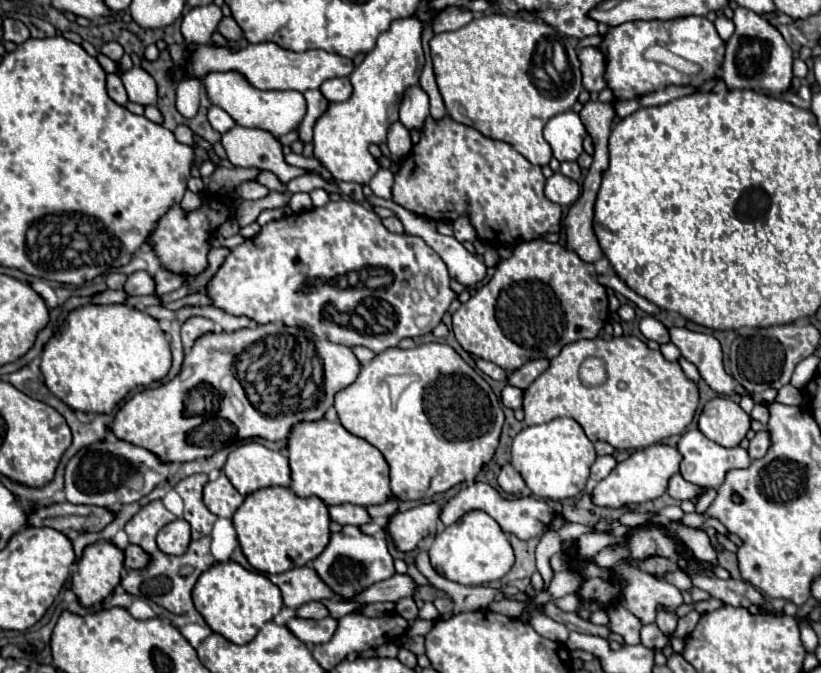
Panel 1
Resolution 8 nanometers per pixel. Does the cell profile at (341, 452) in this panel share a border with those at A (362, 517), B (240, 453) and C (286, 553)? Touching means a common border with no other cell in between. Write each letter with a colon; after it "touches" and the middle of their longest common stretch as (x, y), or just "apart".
A: touches (348, 503)
B: touches (289, 468)
C: touches (308, 496)

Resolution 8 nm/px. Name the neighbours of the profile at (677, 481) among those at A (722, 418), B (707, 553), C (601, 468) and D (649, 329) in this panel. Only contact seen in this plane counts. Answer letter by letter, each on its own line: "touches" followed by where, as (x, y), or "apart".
A: apart
B: apart
C: apart
D: apart

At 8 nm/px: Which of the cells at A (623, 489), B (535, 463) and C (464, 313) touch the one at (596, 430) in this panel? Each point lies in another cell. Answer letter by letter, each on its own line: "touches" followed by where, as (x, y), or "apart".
A: touches (646, 446)
B: touches (566, 417)
C: touches (571, 343)

